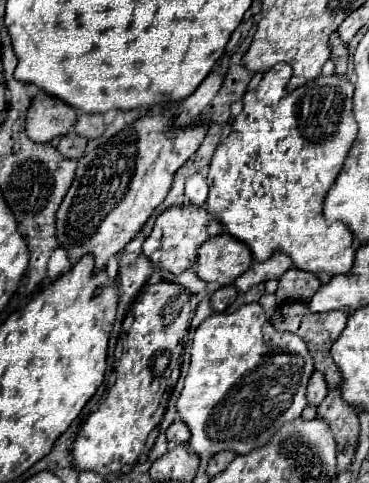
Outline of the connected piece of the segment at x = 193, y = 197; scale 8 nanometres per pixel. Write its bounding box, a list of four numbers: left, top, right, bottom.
[186,174,208,204]

